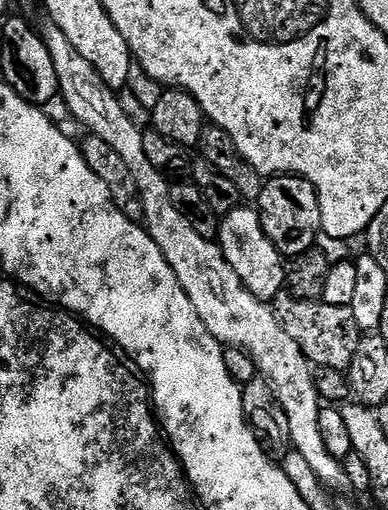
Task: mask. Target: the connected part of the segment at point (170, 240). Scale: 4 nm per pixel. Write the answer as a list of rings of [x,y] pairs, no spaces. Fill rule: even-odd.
[[[44,23],[41,35],[45,46],[49,50],[49,58],[53,58],[53,70],[57,70],[59,83],[59,96],[67,103],[67,108],[87,127],[86,131],[92,136],[109,142],[113,150],[129,166],[133,173],[133,182],[137,182],[137,190],[141,194],[143,203],[143,219],[148,234],[157,242],[161,254],[165,254],[165,262],[177,274],[177,282],[181,282],[181,290],[189,294],[189,302],[193,302],[193,310],[205,322],[209,334],[217,338],[220,344],[233,348],[244,348],[255,360],[260,373],[271,382],[279,401],[281,410],[285,410],[285,418],[289,418],[289,434],[291,435],[291,448],[302,454],[309,461],[313,474],[328,489],[336,493],[347,492],[351,483],[345,478],[342,463],[329,450],[325,450],[325,441],[321,439],[321,422],[319,410],[321,401],[317,394],[317,386],[313,382],[313,365],[304,356],[302,350],[285,334],[285,330],[277,322],[274,311],[264,301],[253,298],[249,290],[233,274],[233,266],[225,262],[225,254],[220,250],[215,240],[206,240],[181,218],[171,201],[171,184],[168,177],[149,162],[145,155],[145,142],[143,141],[144,129],[138,128],[131,121],[129,113],[123,109],[123,104],[118,100],[116,89],[105,86],[101,74],[77,54],[73,42],[65,38],[65,34],[55,24]]]

